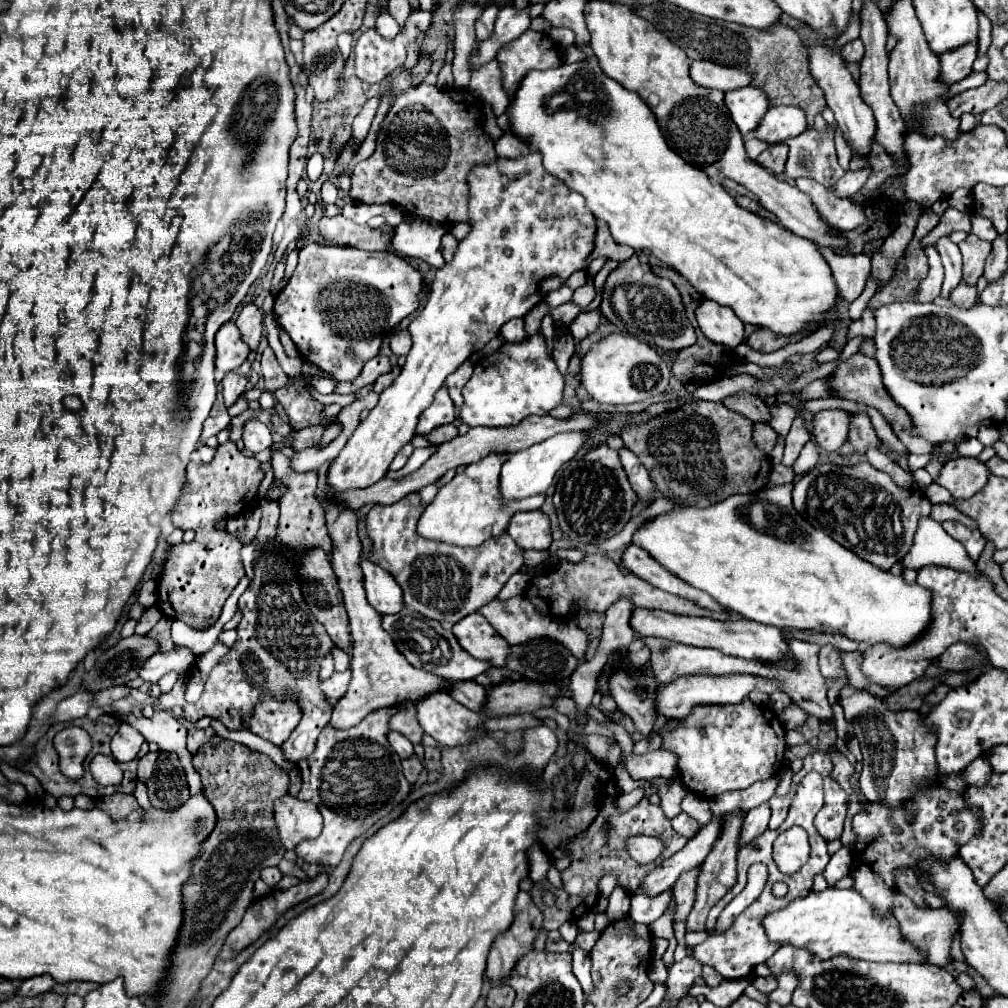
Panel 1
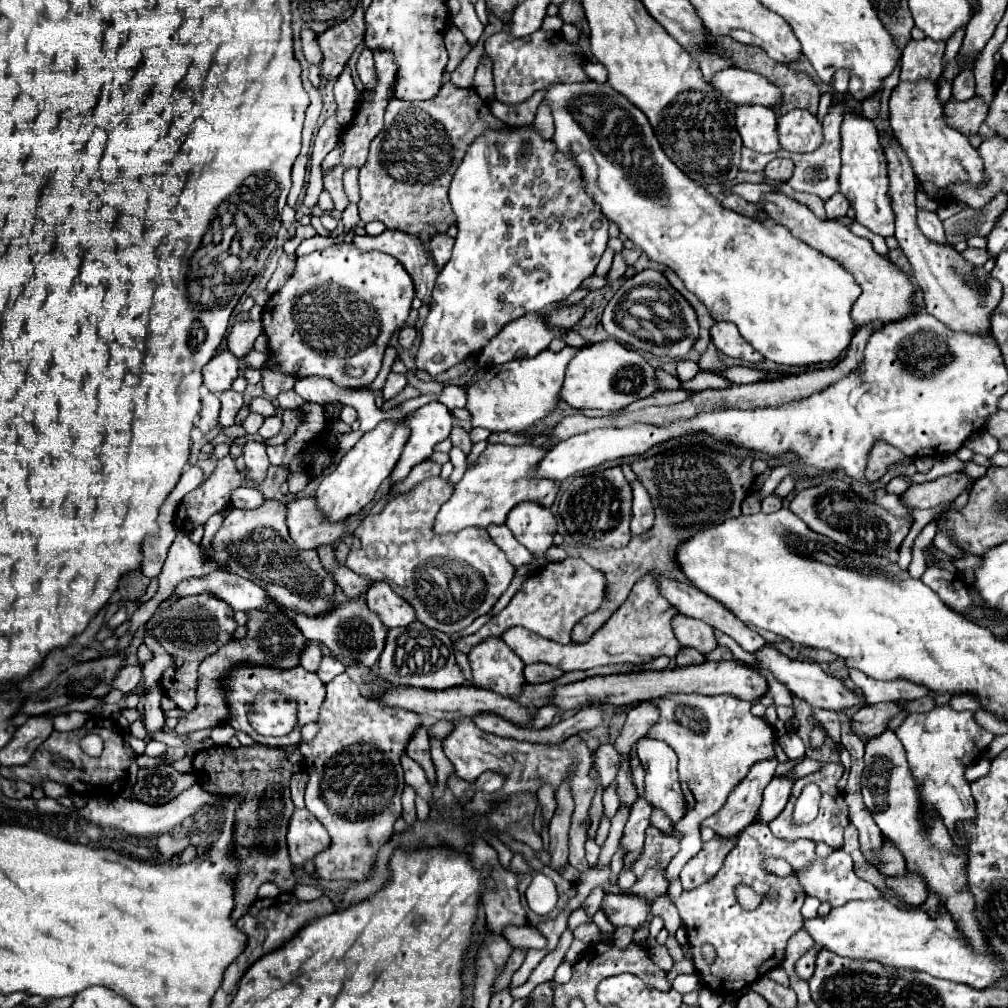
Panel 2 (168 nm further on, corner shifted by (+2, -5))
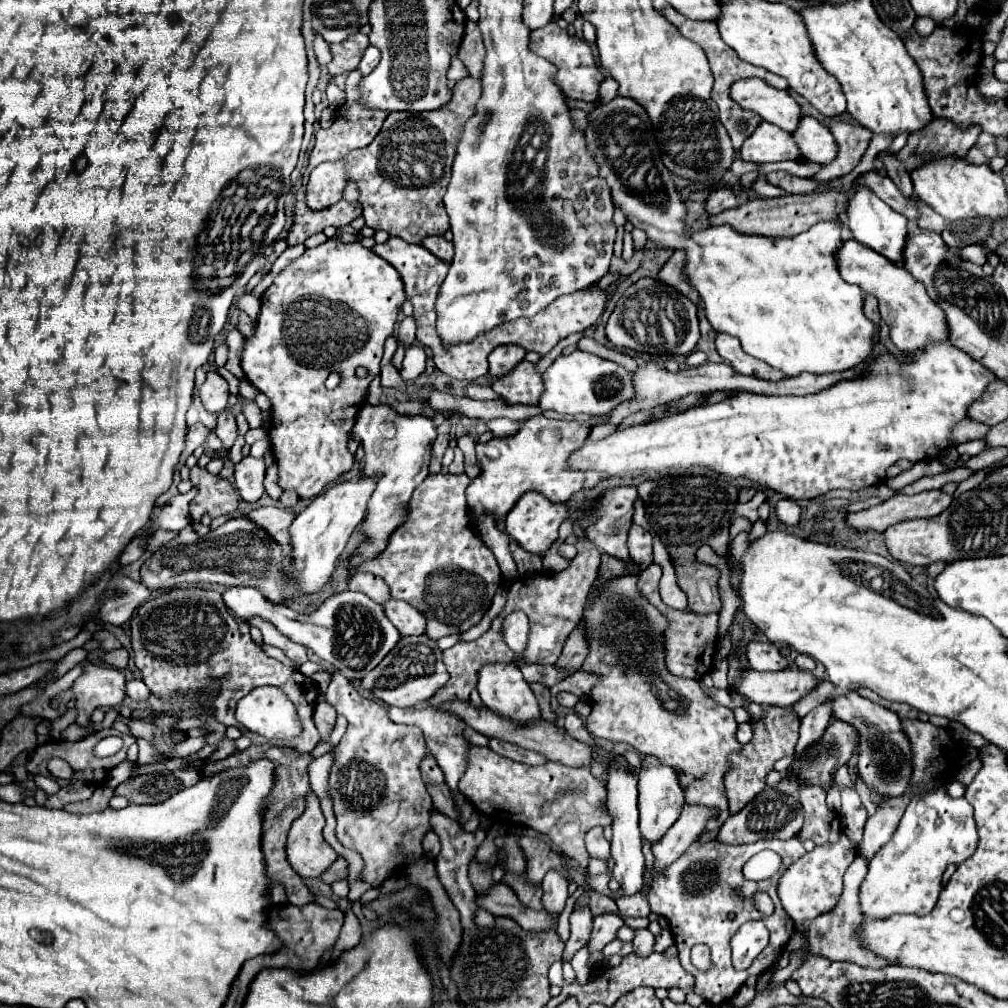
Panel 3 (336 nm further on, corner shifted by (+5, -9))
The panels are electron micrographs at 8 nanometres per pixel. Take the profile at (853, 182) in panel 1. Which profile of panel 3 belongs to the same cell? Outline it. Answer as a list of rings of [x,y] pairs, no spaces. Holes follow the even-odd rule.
[[[617,96],[615,100],[603,104],[599,102],[587,114],[585,128],[587,150],[599,164],[599,176],[611,188],[611,200],[619,208],[633,228],[647,234],[647,240],[657,248],[683,250],[685,266],[683,272],[687,282],[699,292],[705,302],[705,316],[717,332],[727,332],[741,340],[747,354],[767,362],[769,366],[781,370],[787,376],[799,376],[801,372],[827,374],[843,372],[861,364],[869,358],[871,336],[875,326],[863,314],[863,292],[859,286],[847,284],[835,264],[835,248],[839,248],[841,226],[839,218],[817,222],[807,232],[793,238],[769,238],[755,234],[735,232],[733,226],[709,226],[703,230],[687,228],[687,208],[679,188],[673,182],[673,174],[663,166],[659,148],[655,144],[651,120],[647,112],[631,98]]]

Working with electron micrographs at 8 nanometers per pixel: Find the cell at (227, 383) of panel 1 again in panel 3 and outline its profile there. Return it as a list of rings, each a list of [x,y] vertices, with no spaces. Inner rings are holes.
[[[225,408],[223,412],[219,412],[219,420],[217,420],[215,434],[221,438],[225,450],[229,450],[233,446],[235,436],[237,436],[237,424],[235,424],[235,416],[231,414],[229,408]]]

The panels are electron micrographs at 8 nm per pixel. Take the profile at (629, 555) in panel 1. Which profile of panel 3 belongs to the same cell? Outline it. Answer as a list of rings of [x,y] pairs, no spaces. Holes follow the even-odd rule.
[[[745,642],[745,656],[753,670],[775,672],[787,668],[787,660],[779,654],[779,650],[771,642]]]

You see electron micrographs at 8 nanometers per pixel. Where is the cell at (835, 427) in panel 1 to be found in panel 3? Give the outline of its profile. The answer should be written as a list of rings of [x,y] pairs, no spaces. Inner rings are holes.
[[[927,342],[921,350],[903,352],[901,360],[893,352],[885,352],[873,358],[865,374],[853,380],[841,380],[823,392],[809,396],[763,396],[739,390],[731,400],[719,404],[705,404],[685,410],[675,416],[667,416],[649,424],[615,430],[603,440],[585,440],[583,448],[571,452],[567,466],[573,472],[597,472],[597,474],[625,474],[641,470],[687,470],[689,466],[709,466],[719,474],[745,476],[759,488],[777,490],[793,500],[817,498],[835,488],[861,490],[885,480],[885,468],[905,458],[919,462],[937,458],[951,446],[951,432],[955,424],[967,418],[969,406],[983,396],[987,386],[997,376],[967,352],[955,348],[949,342]]]

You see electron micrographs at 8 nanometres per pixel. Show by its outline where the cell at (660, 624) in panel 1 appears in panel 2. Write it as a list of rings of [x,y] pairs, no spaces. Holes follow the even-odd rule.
[[[770,644],[762,650],[756,652],[756,658],[760,662],[762,668],[770,670],[774,674],[776,680],[780,680],[790,692],[792,696],[798,696],[802,700],[806,700],[812,708],[824,708],[824,710],[834,710],[834,712],[846,712],[852,708],[862,708],[862,706],[870,706],[866,702],[866,698],[858,696],[856,692],[852,692],[850,688],[846,688],[838,678],[826,674],[818,662],[804,662],[804,660],[790,660],[788,656],[780,654],[776,648],[772,648]]]

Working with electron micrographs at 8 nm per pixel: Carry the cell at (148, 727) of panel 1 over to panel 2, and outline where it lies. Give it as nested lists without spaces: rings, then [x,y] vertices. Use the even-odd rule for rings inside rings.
[[[160,686],[144,690],[144,722],[150,732],[158,732],[164,728],[164,712],[160,710],[160,698]]]

